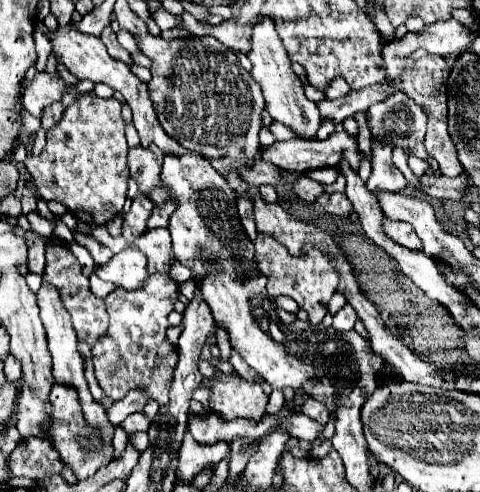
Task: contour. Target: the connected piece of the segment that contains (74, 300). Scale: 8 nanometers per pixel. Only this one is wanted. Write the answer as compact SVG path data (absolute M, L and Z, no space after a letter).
M52 245L46 247L46 267L44 267L44 273L42 273L42 281L52 283L58 289L60 299L62 299L66 311L72 317L72 325L74 325L77 338L80 341L84 341L92 347L98 339L102 339L102 335L106 335L108 313L106 313L106 307L104 307L104 299L98 299L96 295L92 295L92 291L88 287L88 277L82 273L80 263L70 249L52 247Z

